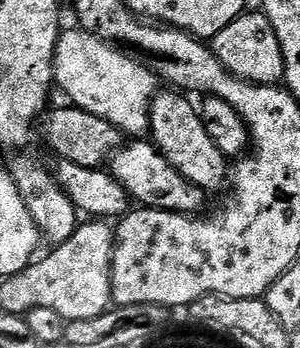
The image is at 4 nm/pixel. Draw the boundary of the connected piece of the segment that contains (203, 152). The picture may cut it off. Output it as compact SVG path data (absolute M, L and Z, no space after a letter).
M173 89L162 90L155 98L149 110L149 130L152 142L158 151L171 161L187 181L199 185L206 193L213 193L227 183L227 160L223 153L219 153L219 145L207 137L207 129L203 125L196 106L188 103L184 94Z

